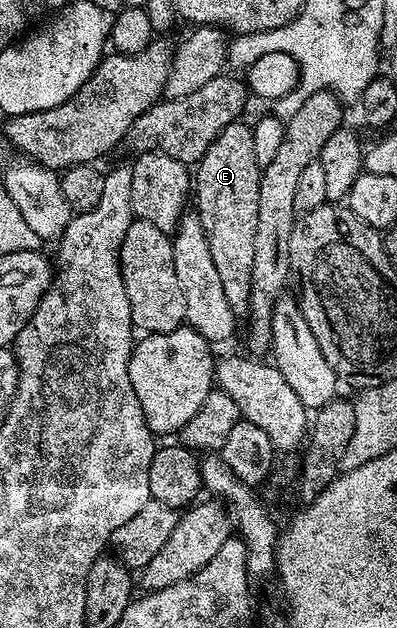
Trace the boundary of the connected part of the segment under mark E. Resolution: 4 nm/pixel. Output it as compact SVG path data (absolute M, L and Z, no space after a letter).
M245 121L227 125L215 141L203 153L203 157L195 165L195 182L191 187L192 198L197 198L195 214L199 217L201 228L207 241L207 249L211 253L211 261L219 272L219 287L223 289L223 297L227 297L227 305L231 305L233 314L245 317L249 314L249 298L251 297L251 269L255 265L255 225L259 225L259 181L261 166L255 157L255 137L253 128Z

